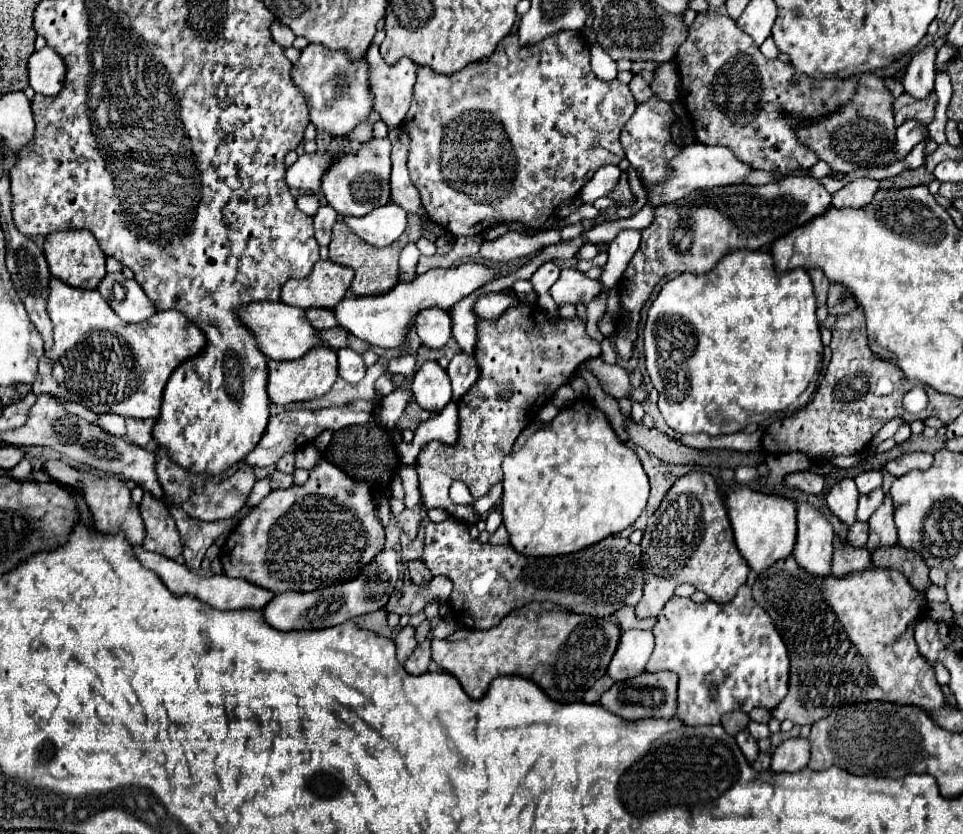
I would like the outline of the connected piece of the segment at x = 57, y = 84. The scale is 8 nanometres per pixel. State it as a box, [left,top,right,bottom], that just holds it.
[28,46,66,96]

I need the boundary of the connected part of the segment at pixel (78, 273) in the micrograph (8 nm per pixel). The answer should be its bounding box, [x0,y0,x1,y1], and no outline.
[44,232,106,290]

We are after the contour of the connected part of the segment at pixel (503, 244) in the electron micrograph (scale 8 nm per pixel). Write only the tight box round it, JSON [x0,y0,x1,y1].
[480,228,560,262]

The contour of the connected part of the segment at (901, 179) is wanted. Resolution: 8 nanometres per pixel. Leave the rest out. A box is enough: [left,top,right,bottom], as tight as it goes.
[880,166,934,188]

